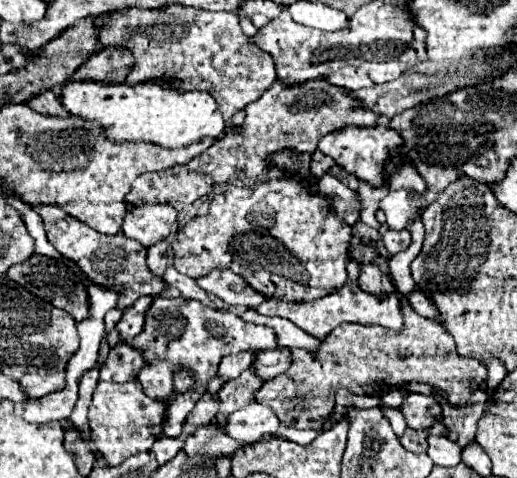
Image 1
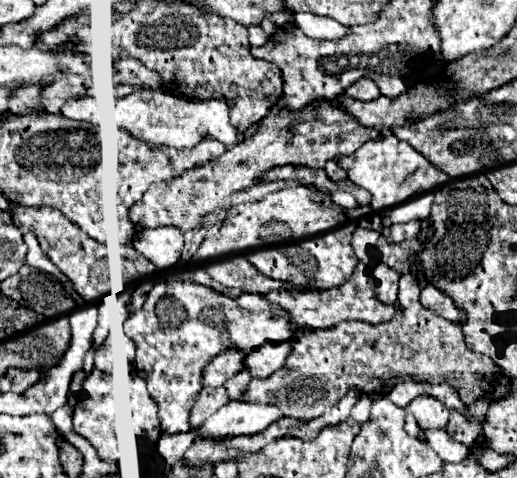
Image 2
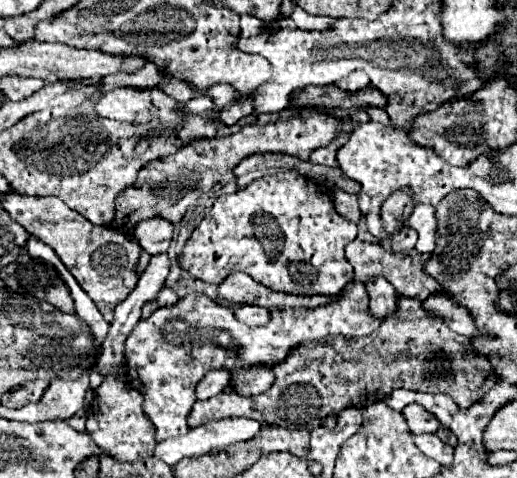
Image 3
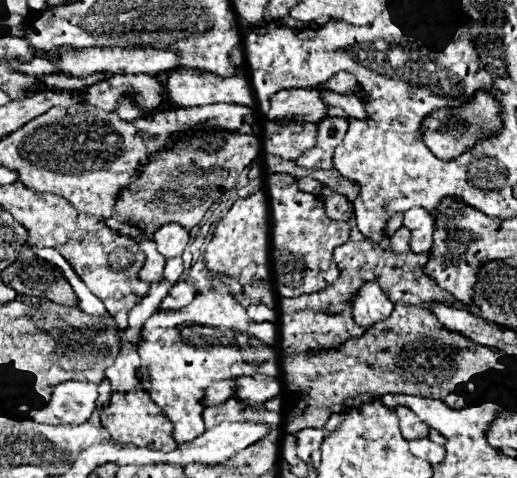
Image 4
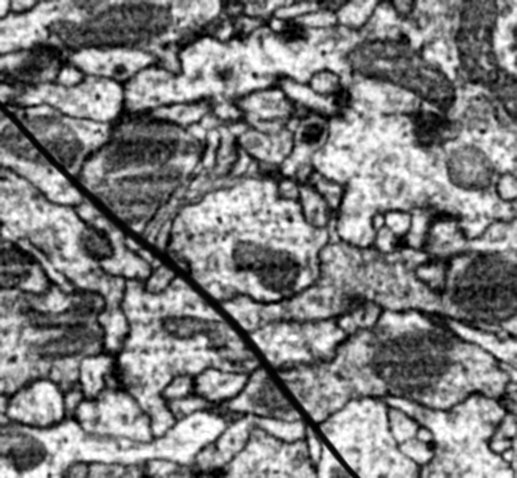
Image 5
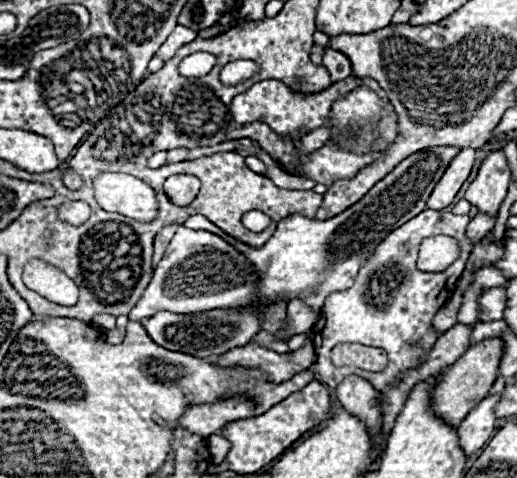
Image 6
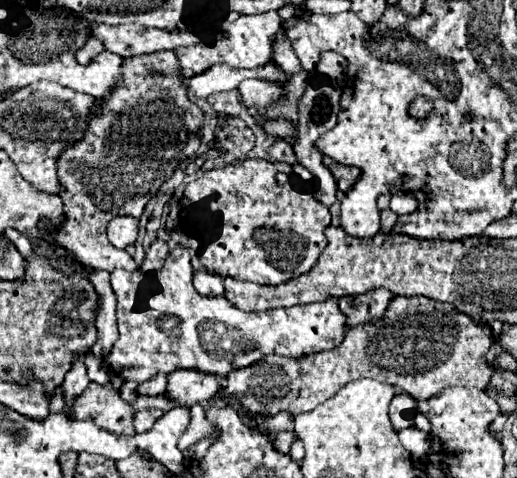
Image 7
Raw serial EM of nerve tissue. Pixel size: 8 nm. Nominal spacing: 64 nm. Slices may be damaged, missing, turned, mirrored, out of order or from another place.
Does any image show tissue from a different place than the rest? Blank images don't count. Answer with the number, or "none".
6

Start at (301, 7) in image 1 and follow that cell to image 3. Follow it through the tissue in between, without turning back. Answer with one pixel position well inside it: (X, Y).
(307, 23)

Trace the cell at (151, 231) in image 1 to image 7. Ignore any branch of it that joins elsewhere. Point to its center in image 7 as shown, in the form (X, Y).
(122, 232)

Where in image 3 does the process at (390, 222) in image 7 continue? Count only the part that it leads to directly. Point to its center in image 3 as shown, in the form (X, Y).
(407, 241)

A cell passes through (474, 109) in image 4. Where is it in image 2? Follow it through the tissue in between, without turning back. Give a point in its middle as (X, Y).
(448, 139)

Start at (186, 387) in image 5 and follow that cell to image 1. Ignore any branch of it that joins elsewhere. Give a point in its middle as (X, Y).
(232, 366)

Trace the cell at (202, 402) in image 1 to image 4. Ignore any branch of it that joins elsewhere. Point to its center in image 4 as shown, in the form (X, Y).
(410, 354)

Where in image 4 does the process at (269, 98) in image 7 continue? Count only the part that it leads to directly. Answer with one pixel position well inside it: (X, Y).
(294, 105)

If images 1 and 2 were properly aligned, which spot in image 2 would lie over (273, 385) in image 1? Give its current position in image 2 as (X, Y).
(279, 375)

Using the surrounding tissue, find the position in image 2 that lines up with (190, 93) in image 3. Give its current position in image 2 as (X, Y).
(199, 102)

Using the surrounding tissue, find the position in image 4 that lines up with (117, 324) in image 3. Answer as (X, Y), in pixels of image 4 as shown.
(128, 324)

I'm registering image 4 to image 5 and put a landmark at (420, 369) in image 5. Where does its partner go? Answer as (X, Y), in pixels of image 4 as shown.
(437, 369)

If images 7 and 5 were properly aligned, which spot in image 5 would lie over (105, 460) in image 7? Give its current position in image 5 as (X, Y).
(120, 473)

